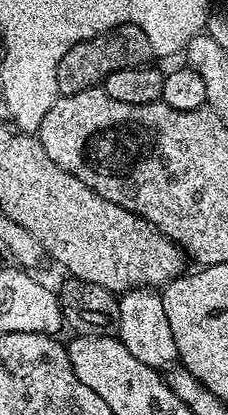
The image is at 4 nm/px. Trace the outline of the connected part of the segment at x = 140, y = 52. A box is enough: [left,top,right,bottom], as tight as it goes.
[58,24,155,96]

